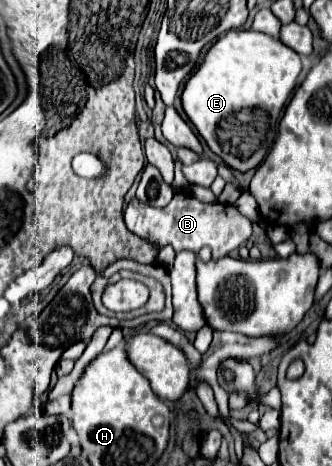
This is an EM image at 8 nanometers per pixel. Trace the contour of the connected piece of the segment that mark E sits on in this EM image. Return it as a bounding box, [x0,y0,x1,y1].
[182,31,302,171]

